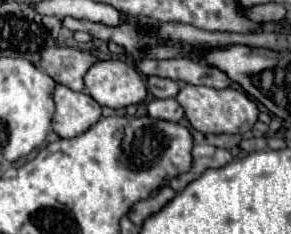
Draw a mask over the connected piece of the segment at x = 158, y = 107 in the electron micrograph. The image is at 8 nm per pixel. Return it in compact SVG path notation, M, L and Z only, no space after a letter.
M174 98L152 100L148 104L148 112L150 112L152 118L168 120L168 122L180 122L184 118L184 110L182 110L182 106Z

